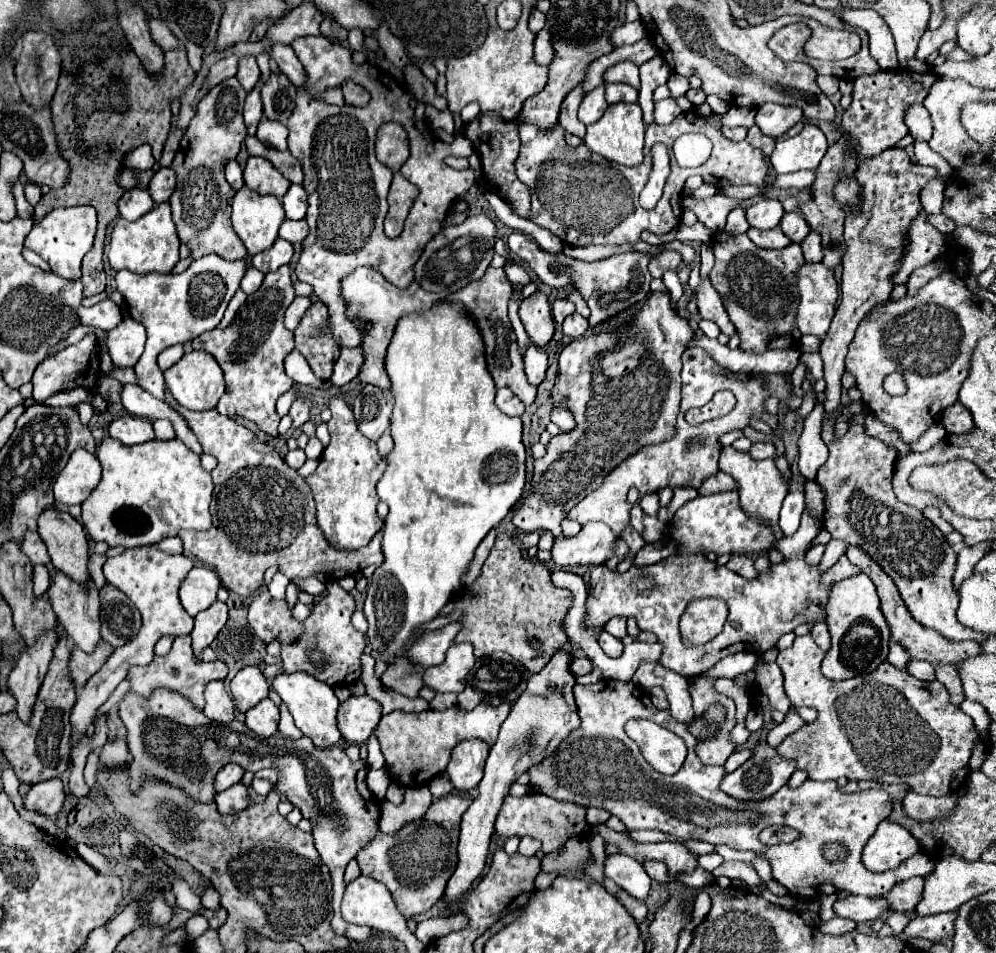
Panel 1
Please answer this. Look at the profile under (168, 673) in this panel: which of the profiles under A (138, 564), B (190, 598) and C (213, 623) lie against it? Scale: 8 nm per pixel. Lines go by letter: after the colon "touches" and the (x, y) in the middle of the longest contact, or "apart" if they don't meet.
A: touches (140, 665)
B: apart
C: touches (192, 651)

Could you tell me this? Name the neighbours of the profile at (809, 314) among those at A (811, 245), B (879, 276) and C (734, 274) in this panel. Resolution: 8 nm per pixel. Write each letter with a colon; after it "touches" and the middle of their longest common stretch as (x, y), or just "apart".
A: touches (812, 262)
B: touches (832, 319)
C: touches (799, 299)

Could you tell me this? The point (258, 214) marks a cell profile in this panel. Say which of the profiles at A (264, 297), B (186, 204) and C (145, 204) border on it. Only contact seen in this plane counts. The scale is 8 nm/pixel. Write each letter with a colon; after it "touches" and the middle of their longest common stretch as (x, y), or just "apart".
A: apart
B: touches (233, 226)
C: apart

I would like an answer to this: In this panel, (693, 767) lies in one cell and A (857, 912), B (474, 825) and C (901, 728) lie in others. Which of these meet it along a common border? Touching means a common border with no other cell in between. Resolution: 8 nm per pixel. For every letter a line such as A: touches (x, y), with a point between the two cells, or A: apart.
A: touches (866, 895)
B: touches (569, 734)
C: touches (821, 780)

